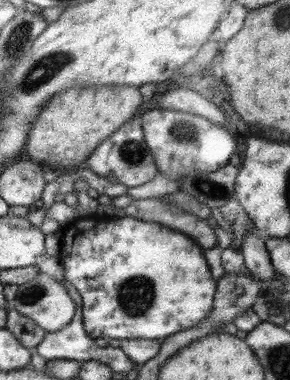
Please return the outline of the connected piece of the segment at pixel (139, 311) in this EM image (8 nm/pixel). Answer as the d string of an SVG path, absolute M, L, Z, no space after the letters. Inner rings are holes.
M134 216L114 217L108 223L96 218L78 219L65 226L61 237L61 253L59 259L64 267L64 278L69 280L78 290L82 297L83 325L88 336L96 338L118 338L124 339L163 339L186 331L187 328L195 327L202 323L210 314L213 307L213 300L217 289L217 282L212 278L210 268L203 255L203 248L198 242L184 233L168 228L167 225L156 224L152 221L140 220Z

